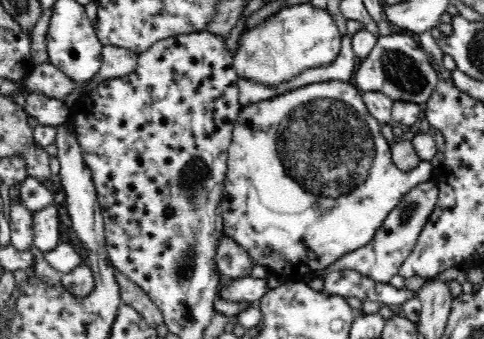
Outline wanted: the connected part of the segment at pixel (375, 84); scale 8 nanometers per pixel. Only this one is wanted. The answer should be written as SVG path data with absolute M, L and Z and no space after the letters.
M395 30L389 35L379 37L372 52L359 61L353 78L362 94L380 91L393 101L422 105L431 97L440 77L420 43L410 35Z

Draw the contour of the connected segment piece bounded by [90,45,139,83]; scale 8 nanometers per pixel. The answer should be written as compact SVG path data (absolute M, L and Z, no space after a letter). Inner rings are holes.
M103 46L101 67L94 74L94 78L90 78L90 81L102 82L104 79L120 78L134 72L136 64L138 64L138 56L137 52L124 47Z

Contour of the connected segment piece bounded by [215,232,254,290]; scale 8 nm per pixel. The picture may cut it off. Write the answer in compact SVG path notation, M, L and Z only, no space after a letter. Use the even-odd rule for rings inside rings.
M223 232L217 246L215 268L219 272L220 282L217 290L220 290L222 288L221 282L224 280L240 280L250 277L252 268L254 268L254 261L244 247L234 242L234 239L230 239Z

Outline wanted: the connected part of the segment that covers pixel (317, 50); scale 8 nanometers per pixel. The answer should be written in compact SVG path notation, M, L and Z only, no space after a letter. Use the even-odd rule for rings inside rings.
M310 3L284 6L275 16L268 18L254 29L242 31L233 57L233 67L239 77L256 83L268 85L285 83L303 70L330 64L338 56L342 37L342 32L338 31L338 24L334 22L334 16L330 16L326 9L318 9Z

